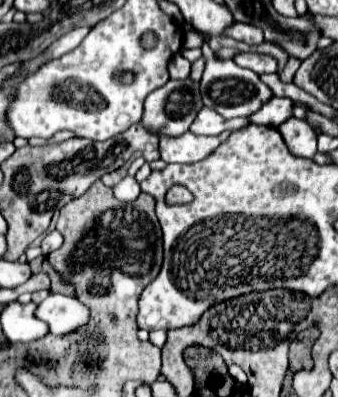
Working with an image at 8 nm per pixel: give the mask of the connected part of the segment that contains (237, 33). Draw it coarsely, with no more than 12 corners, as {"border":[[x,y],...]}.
{"border":[[231,23],[223,35],[259,45],[261,29],[245,23]]}

